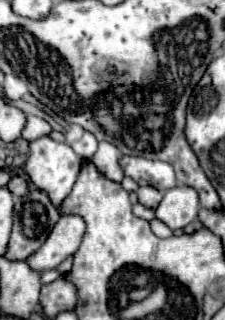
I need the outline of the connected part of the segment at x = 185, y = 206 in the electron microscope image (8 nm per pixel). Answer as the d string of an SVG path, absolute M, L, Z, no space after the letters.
M176 186L164 192L164 198L156 208L156 218L172 230L178 230L196 220L198 210L198 192L192 186Z

